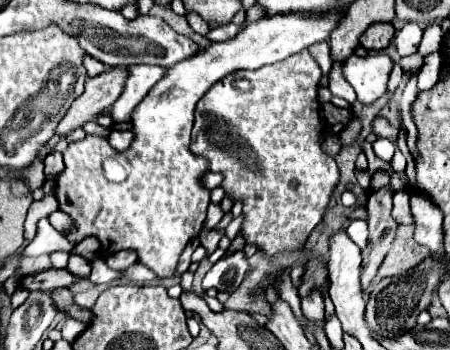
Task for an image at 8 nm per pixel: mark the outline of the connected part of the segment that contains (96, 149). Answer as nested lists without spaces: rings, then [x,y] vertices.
[[[274,16],[274,20],[252,22],[234,38],[214,42],[198,50],[194,56],[168,68],[164,78],[160,78],[144,96],[144,100],[132,110],[130,122],[134,140],[126,152],[116,152],[106,138],[100,138],[96,134],[86,134],[82,140],[70,142],[62,154],[64,170],[56,176],[54,190],[58,208],[72,218],[72,228],[66,230],[66,238],[70,242],[82,242],[84,238],[94,236],[100,240],[100,254],[104,256],[112,256],[120,250],[134,250],[138,254],[138,260],[154,270],[158,278],[174,276],[178,258],[184,252],[186,244],[200,234],[202,222],[206,220],[206,208],[210,204],[210,192],[204,190],[200,184],[202,174],[208,172],[208,164],[204,158],[198,158],[188,150],[196,102],[212,84],[228,76],[230,72],[244,68],[262,68],[280,62],[316,42],[328,40],[334,24],[340,18],[342,16],[326,16],[326,20],[314,20],[314,16]]]

